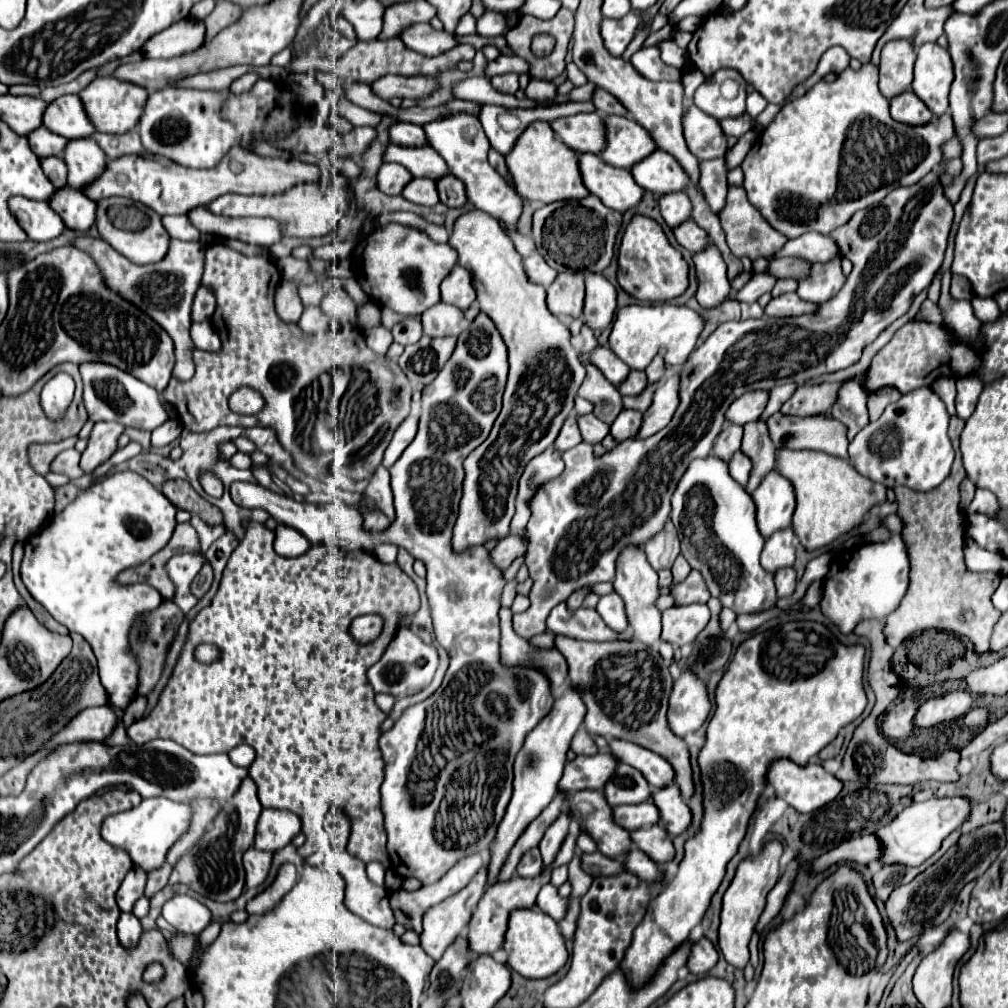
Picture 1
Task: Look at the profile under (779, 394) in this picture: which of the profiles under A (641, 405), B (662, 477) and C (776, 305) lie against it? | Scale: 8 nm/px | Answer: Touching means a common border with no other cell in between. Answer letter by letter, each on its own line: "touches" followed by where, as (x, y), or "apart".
A: apart
B: touches (785, 384)
C: apart

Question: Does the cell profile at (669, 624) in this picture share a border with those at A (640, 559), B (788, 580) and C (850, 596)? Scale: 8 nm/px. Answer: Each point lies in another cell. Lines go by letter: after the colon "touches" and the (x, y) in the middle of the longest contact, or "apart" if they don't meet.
A: touches (661, 626)
B: apart
C: apart

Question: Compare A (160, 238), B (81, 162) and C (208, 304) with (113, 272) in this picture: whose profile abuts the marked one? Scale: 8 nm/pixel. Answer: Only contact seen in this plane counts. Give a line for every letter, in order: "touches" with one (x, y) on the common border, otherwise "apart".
A: touches (131, 260)
B: apart
C: touches (192, 303)

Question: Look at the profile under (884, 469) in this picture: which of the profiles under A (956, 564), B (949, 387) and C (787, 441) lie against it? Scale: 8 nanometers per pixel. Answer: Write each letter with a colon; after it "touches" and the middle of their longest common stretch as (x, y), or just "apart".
A: touches (931, 488)
B: touches (941, 400)
C: touches (847, 450)

